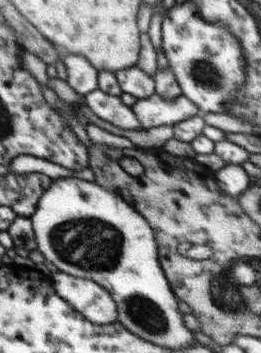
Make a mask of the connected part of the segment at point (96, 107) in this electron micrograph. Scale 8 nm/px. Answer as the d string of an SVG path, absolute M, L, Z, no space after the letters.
M97 88L84 95L84 98L91 112L101 120L106 120L125 130L141 129L132 107L125 105L120 97L107 94Z

